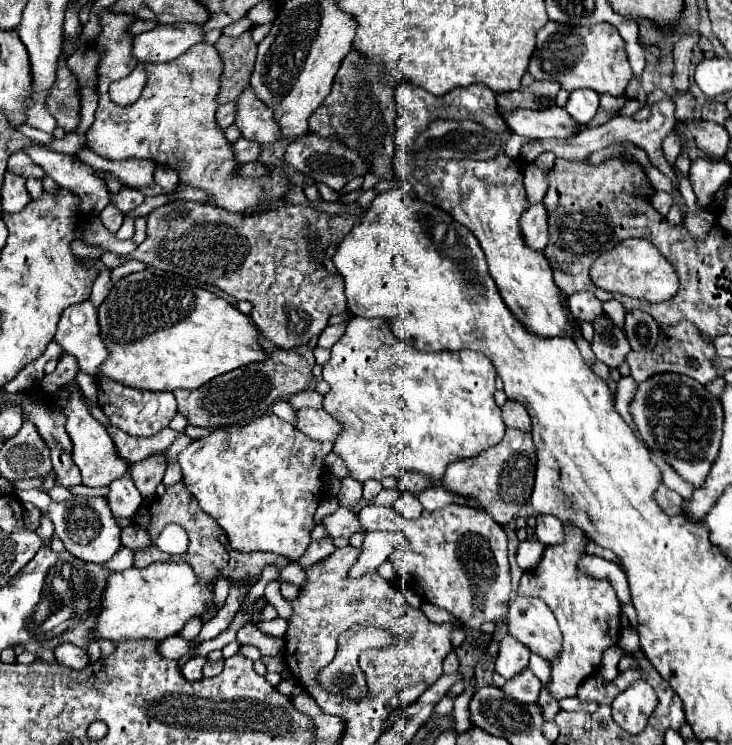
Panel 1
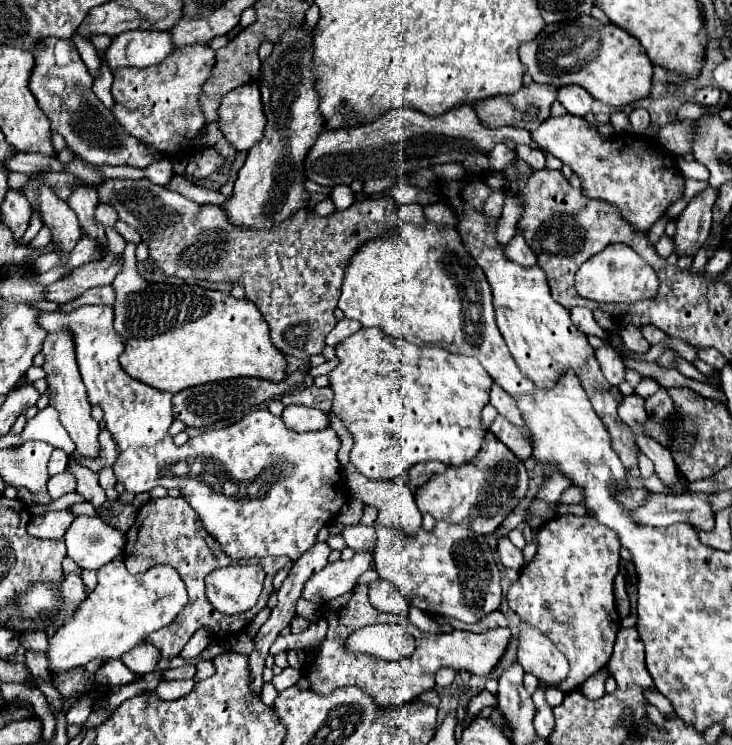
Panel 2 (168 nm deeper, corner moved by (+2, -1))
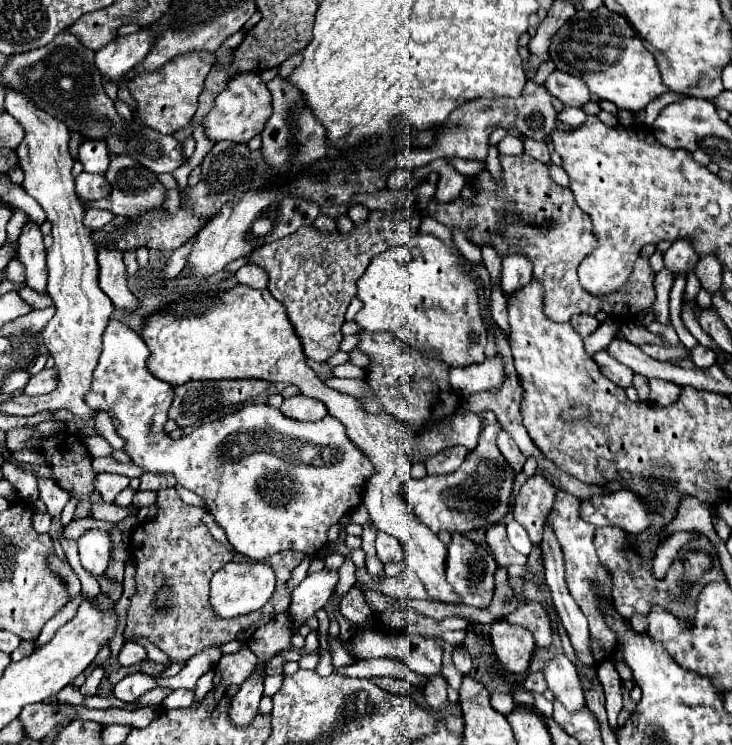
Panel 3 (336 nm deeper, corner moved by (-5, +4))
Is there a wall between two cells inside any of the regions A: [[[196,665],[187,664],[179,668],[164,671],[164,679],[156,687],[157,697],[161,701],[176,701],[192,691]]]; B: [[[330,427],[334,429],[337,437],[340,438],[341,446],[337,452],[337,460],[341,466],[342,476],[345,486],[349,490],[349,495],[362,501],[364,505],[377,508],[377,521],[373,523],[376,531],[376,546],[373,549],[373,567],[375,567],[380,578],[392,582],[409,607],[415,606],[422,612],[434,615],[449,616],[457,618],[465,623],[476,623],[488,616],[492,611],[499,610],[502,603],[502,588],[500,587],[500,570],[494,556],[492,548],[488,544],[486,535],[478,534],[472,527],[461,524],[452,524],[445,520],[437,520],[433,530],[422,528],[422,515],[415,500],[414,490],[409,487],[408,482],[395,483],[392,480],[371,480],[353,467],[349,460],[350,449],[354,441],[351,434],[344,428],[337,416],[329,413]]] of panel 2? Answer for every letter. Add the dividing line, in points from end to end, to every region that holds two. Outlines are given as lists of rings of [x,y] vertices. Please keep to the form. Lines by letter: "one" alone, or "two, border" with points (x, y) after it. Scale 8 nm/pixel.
A: two, border (164, 679), (179, 678), (193, 679)
B: two, border (377, 522), (396, 528), (404, 536), (409, 536), (421, 528)

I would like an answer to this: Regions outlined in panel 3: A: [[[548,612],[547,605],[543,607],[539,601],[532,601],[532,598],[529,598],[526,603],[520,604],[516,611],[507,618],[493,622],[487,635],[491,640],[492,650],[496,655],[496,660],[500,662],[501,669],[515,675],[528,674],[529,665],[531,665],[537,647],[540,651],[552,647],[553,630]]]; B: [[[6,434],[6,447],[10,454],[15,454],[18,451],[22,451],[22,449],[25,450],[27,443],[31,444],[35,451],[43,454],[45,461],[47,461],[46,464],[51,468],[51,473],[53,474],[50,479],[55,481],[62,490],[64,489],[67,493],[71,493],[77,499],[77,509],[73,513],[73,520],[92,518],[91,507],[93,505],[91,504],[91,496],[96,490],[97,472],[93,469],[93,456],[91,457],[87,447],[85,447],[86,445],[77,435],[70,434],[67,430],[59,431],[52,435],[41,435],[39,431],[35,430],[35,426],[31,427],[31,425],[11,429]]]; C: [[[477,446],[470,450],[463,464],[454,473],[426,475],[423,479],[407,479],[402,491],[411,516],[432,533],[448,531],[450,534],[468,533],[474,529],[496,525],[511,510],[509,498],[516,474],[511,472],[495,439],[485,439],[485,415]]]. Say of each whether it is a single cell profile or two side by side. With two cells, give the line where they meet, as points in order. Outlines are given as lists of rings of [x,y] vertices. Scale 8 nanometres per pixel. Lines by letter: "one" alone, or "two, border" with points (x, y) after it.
A: two, border (504, 619), (523, 626), (534, 638), (536, 647)
B: one
C: one

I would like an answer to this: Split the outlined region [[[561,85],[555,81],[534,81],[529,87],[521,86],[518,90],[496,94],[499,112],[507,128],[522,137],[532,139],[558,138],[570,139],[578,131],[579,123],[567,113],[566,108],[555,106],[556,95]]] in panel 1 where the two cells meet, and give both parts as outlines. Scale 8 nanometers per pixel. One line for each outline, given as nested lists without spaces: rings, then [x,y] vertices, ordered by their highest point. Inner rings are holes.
[[[534,81],[529,87],[521,86],[518,90],[496,94],[496,102],[501,114],[528,109],[543,111],[555,106],[556,95],[561,85],[555,81]]]
[[[553,106],[543,111],[515,109],[502,114],[507,128],[522,137],[532,139],[570,139],[578,131],[579,123],[567,113],[566,108]]]

